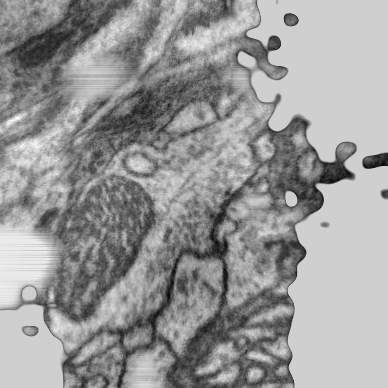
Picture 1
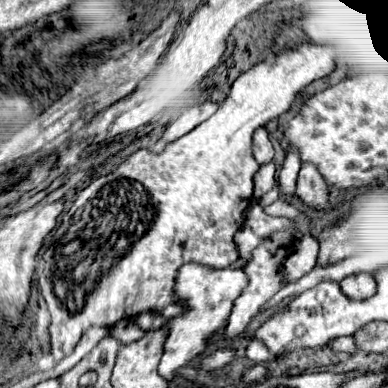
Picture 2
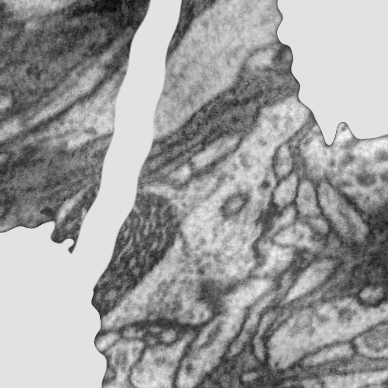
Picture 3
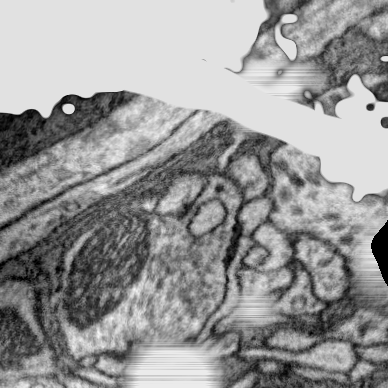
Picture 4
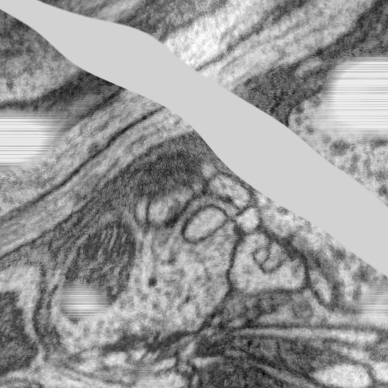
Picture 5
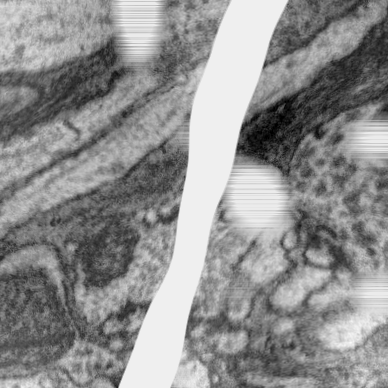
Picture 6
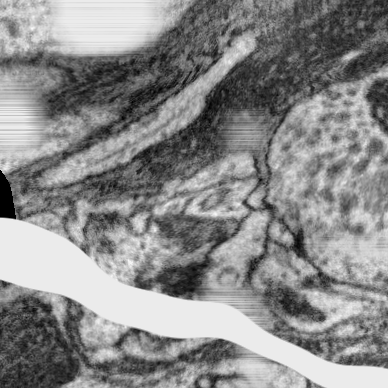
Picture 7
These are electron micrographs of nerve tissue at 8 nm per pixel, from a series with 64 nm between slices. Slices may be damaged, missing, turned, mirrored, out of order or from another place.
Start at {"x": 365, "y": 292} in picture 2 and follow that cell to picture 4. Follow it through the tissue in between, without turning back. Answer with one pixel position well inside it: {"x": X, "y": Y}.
{"x": 331, "y": 281}

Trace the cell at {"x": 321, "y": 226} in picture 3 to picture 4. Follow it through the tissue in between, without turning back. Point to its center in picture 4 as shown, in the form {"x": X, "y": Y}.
{"x": 300, "y": 300}

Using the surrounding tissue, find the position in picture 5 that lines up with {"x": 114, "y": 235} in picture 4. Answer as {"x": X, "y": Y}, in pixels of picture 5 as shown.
{"x": 105, "y": 238}

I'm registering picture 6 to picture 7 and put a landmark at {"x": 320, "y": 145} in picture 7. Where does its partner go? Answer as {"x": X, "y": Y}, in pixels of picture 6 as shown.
{"x": 323, "y": 173}

